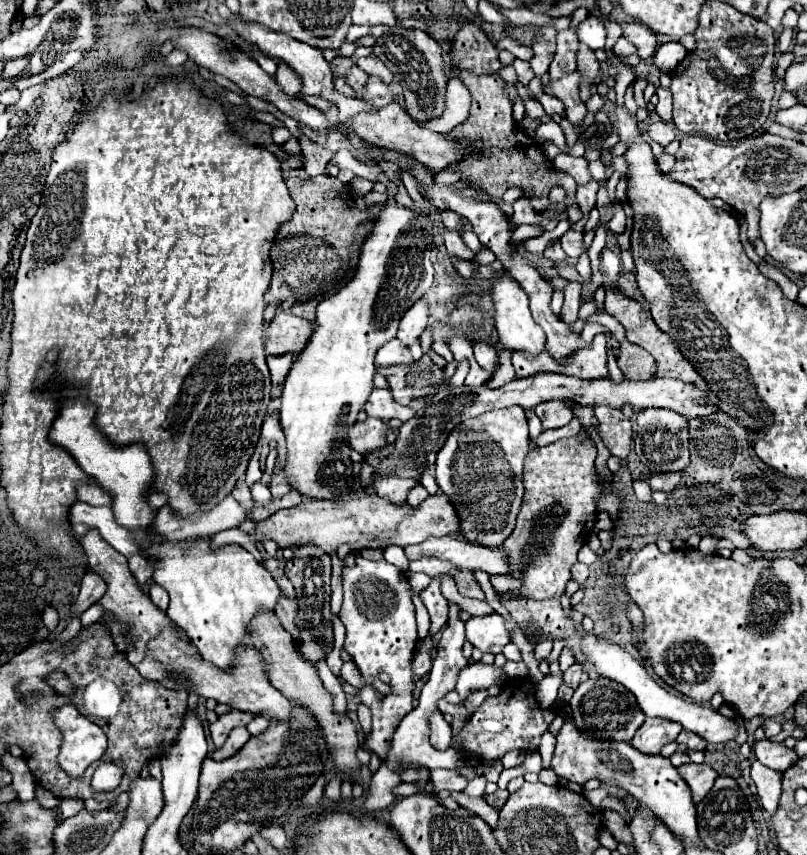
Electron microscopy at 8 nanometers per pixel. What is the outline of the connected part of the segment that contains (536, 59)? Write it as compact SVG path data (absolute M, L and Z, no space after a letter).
M540 27L540 37L532 45L534 57L530 59L530 67L538 79L542 79L542 75L548 73L548 65L552 63L552 51L554 51L554 41L556 41L554 37L556 37L556 29Z

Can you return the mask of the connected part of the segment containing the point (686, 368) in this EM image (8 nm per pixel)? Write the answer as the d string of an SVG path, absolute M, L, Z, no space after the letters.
M606 287L606 313L612 315L614 319L618 319L624 325L626 337L628 337L630 343L646 349L654 357L654 361L656 361L656 375L654 377L670 377L670 379L680 379L680 381L688 381L688 383L694 383L696 379L700 379L696 369L684 359L684 355L676 349L672 339L656 327L652 317L648 317L642 311L640 303L636 303L634 299L628 299L628 297L620 295L620 293L616 293L614 287Z

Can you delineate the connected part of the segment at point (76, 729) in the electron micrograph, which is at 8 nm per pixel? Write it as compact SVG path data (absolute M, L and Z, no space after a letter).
M74 705L54 709L52 717L64 737L58 763L68 777L82 777L86 767L104 755L108 737L96 723L80 715Z

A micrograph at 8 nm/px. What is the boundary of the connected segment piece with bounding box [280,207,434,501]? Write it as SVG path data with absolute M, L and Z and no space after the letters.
M384 207L376 219L374 231L368 235L358 269L354 279L344 285L336 295L322 301L316 309L316 329L308 341L308 347L294 361L282 393L282 409L280 409L280 425L286 435L286 461L284 473L288 473L288 483L302 495L310 499L352 499L362 497L364 493L354 491L352 477L352 459L348 445L348 429L358 421L358 413L364 407L370 391L374 389L372 377L374 369L374 353L378 347L388 343L398 333L398 323L402 315L420 299L432 285L432 225L418 227L418 215L404 207Z

